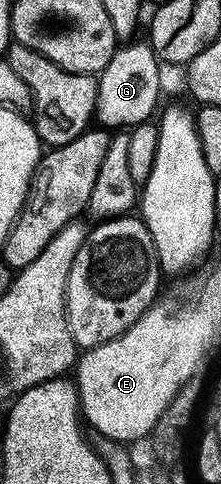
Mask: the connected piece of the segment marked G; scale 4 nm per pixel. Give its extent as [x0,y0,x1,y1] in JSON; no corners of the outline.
[94,40,161,131]

